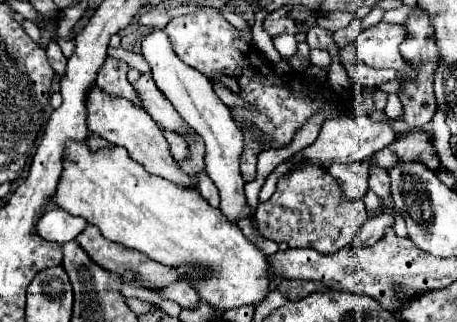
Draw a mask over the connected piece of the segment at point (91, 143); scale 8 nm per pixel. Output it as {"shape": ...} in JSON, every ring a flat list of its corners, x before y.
{"shape":[[89,134,89,138,87,138,87,146,93,150,93,152,97,152,97,150,101,150,101,148,113,148,113,144,109,142,109,140,105,140,105,138,101,138,99,134]]}

